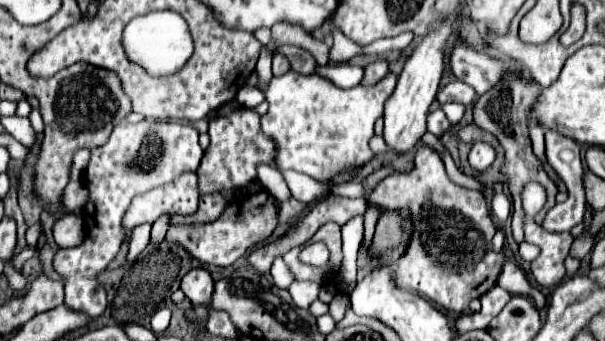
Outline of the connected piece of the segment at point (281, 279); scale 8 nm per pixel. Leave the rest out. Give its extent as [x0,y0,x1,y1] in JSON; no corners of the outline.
[271,255,295,289]

